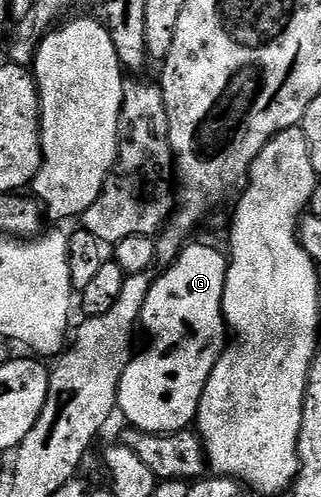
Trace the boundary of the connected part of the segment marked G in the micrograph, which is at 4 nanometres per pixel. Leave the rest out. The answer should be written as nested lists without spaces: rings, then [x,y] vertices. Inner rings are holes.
[[[197,242],[186,245],[176,260],[154,277],[140,320],[149,333],[149,347],[130,361],[117,389],[117,410],[132,429],[175,434],[194,425],[207,380],[227,345],[221,305],[228,271],[222,251]]]

